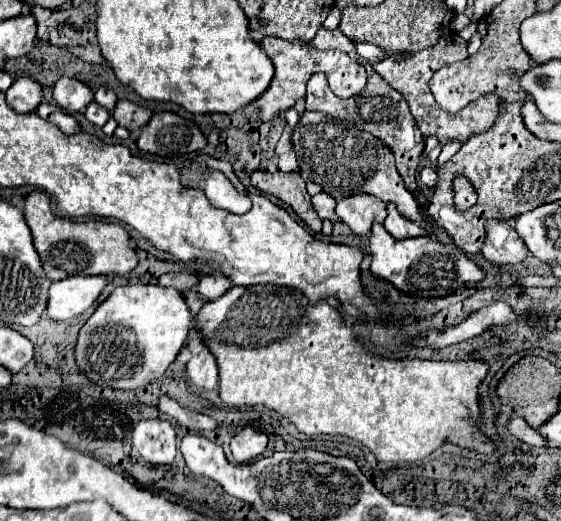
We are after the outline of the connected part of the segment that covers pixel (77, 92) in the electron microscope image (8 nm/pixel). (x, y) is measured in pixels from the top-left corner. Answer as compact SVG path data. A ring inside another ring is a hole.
M61 77L53 85L53 97L61 109L75 113L75 111L83 111L93 101L93 91L79 79Z

